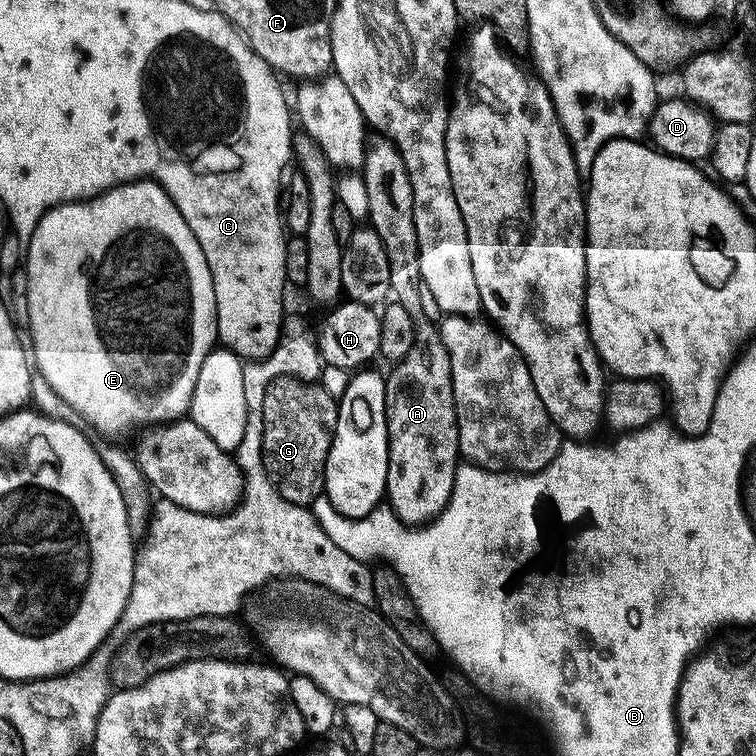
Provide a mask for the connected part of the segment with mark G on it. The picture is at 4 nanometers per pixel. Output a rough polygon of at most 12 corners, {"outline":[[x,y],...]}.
{"outline":[[276,381],[262,402],[264,473],[323,485],[338,400]]}

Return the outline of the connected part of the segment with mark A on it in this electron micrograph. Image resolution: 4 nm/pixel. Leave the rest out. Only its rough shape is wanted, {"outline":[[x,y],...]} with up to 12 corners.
{"outline":[[439,323],[384,381],[386,500],[424,526],[448,504],[460,443]]}

